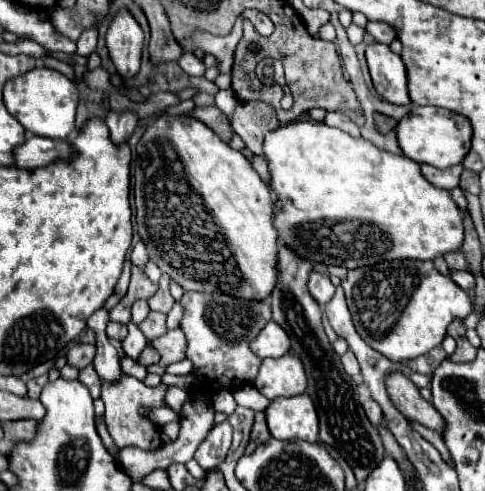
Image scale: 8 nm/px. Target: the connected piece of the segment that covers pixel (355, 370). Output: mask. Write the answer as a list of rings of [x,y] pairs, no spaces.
[[[347,350],[347,352],[340,357],[340,362],[342,362],[342,368],[344,368],[344,372],[346,372],[348,376],[360,374],[360,366],[352,351]]]

